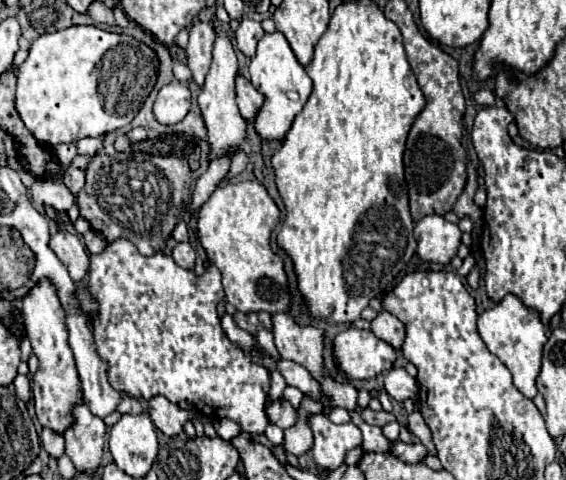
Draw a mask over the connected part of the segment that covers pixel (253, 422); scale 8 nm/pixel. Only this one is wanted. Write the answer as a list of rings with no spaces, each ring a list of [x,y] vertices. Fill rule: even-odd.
[[[118,238],[108,242],[104,252],[90,256],[90,282],[88,290],[92,298],[98,302],[98,312],[92,318],[94,340],[98,352],[110,364],[110,384],[114,390],[124,392],[132,398],[144,398],[162,394],[172,404],[188,402],[194,404],[206,416],[216,414],[216,418],[230,418],[242,426],[248,434],[262,434],[268,418],[264,412],[264,402],[270,392],[270,370],[260,364],[264,356],[268,356],[262,348],[244,350],[228,340],[220,326],[220,318],[216,314],[216,304],[222,300],[222,282],[220,270],[214,262],[208,262],[206,272],[196,276],[194,270],[180,268],[166,254],[142,256],[136,246]]]

